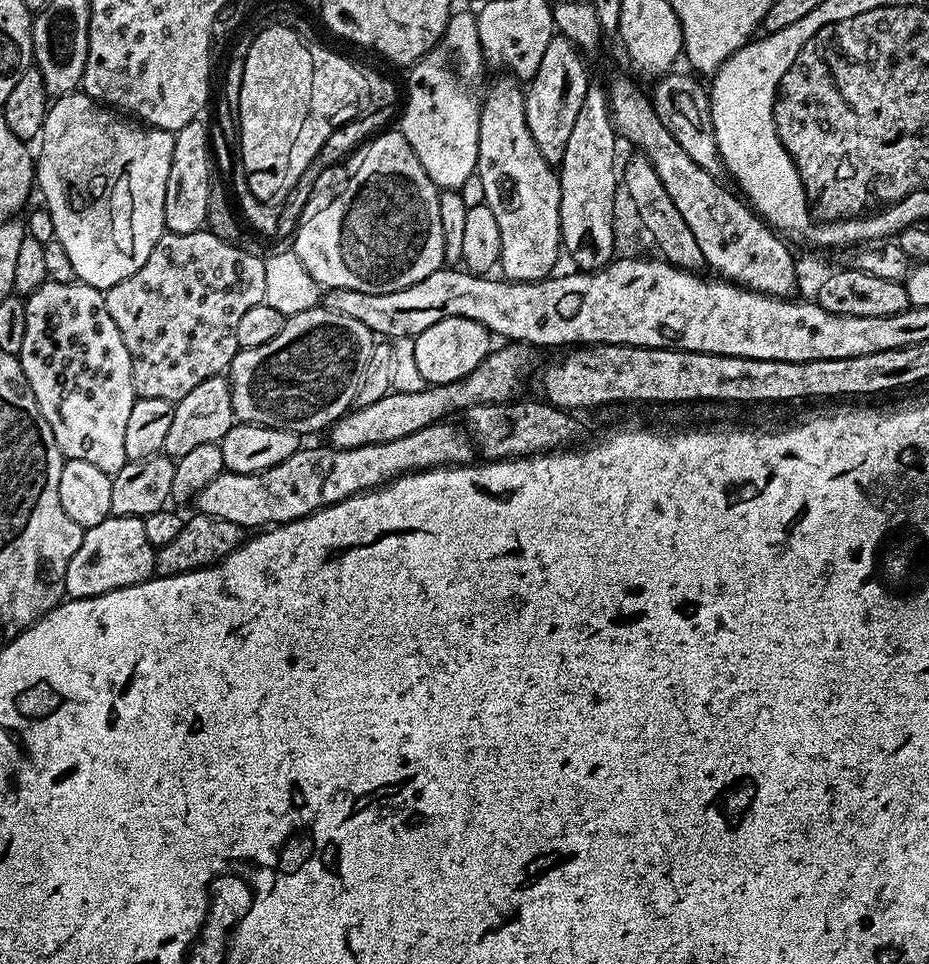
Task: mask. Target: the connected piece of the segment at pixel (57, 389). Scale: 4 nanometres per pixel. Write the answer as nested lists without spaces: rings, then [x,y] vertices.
[[[48,280],[41,288],[27,293],[26,339],[22,342],[20,365],[26,374],[26,382],[42,410],[42,418],[50,422],[54,442],[58,442],[61,454],[70,460],[81,460],[98,466],[98,470],[115,474],[128,463],[126,458],[126,425],[130,410],[134,410],[137,394],[130,366],[130,350],[122,342],[110,310],[106,310],[104,292],[89,284],[54,282]]]

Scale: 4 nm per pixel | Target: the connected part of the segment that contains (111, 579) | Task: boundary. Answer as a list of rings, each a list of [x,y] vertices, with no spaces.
[[[107,516],[98,526],[84,529],[82,546],[66,566],[65,597],[94,598],[110,590],[151,580],[156,570],[156,548],[146,538],[146,526],[138,516]]]

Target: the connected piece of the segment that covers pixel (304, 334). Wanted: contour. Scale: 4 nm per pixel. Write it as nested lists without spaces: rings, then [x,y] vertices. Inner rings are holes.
[[[317,306],[289,316],[278,338],[270,338],[266,346],[241,348],[232,359],[232,366],[226,373],[232,385],[232,415],[242,424],[260,424],[263,428],[281,428],[297,434],[327,429],[353,407],[373,347],[371,330],[346,314],[334,314],[334,310]]]

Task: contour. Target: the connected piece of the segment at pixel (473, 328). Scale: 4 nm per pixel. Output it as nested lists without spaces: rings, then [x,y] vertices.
[[[450,318],[442,322],[434,322],[430,330],[422,330],[414,338],[414,359],[418,371],[422,373],[425,385],[449,384],[464,380],[493,351],[493,333],[486,326],[474,322],[470,318]]]

